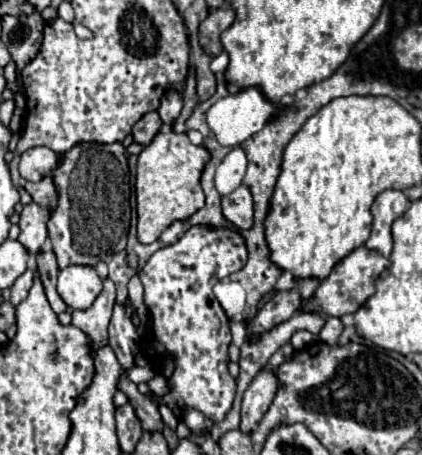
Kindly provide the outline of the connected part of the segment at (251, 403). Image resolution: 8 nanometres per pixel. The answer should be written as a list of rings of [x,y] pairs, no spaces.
[[[260,370],[258,376],[252,380],[252,384],[244,392],[242,400],[242,432],[254,432],[258,428],[258,422],[270,408],[274,396],[278,392],[278,376],[274,370]]]

